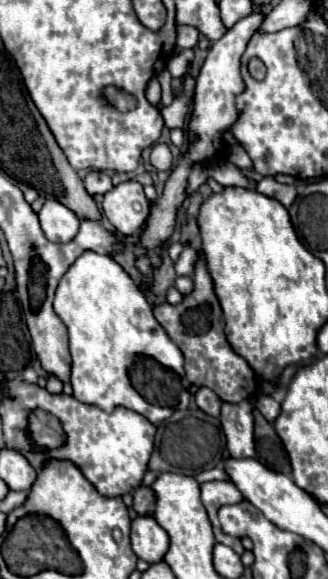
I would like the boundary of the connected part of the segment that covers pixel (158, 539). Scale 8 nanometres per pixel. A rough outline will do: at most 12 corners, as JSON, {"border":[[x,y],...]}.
{"border":[[151,515],[131,521],[131,547],[139,559],[157,563],[169,535]]}

